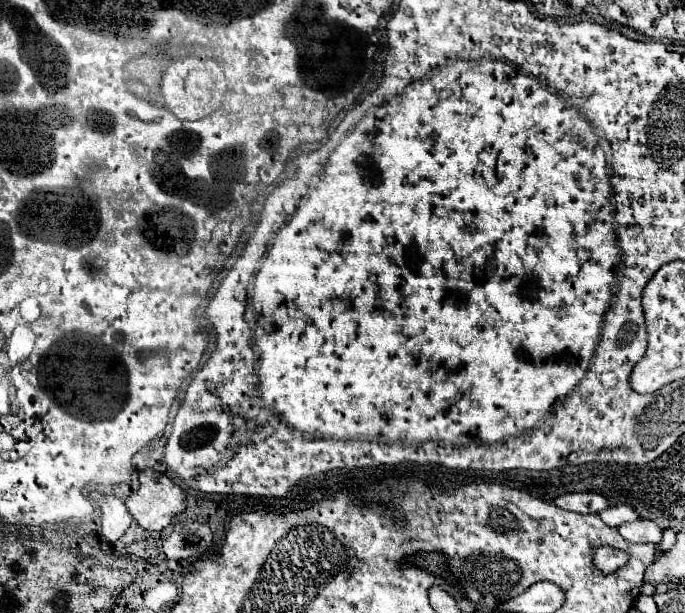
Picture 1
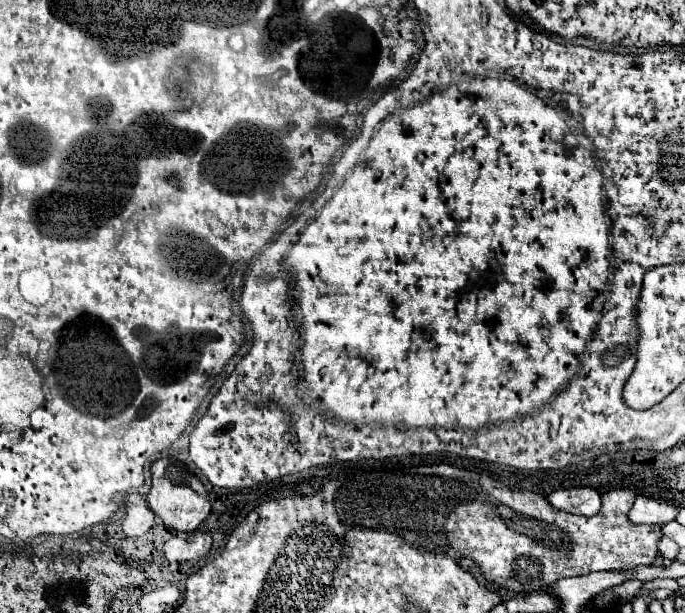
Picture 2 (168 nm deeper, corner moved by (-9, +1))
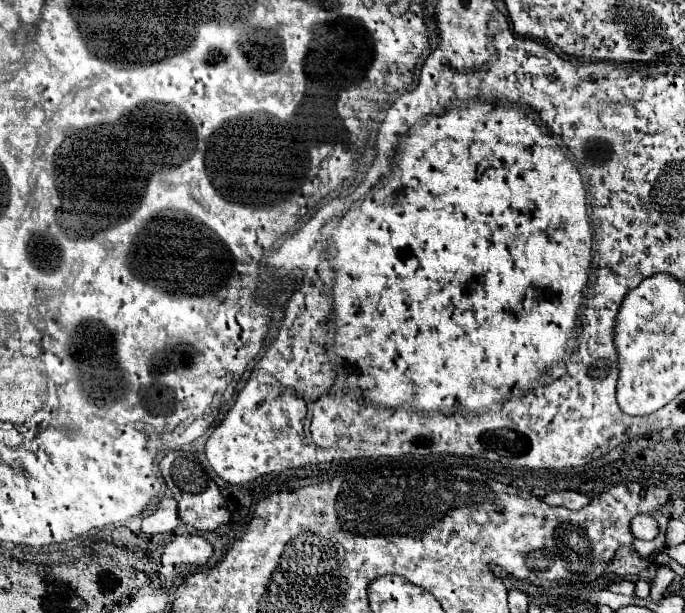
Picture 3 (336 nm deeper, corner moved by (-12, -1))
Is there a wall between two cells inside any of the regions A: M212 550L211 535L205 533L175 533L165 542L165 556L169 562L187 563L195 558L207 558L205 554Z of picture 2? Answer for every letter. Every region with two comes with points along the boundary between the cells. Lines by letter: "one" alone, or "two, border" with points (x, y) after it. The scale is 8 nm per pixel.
A: one

